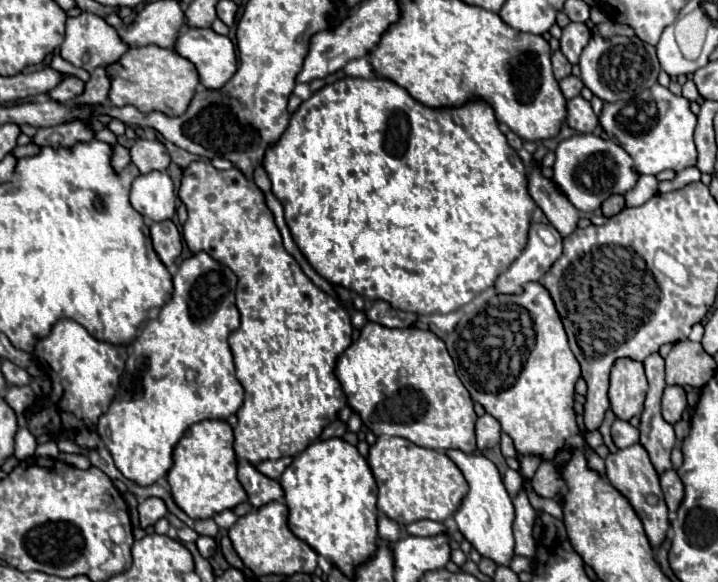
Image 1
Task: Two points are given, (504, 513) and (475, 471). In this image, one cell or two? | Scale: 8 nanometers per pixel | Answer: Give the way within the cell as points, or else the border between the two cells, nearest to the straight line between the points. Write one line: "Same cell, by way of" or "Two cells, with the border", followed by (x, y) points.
Same cell, by way of (487, 496)

